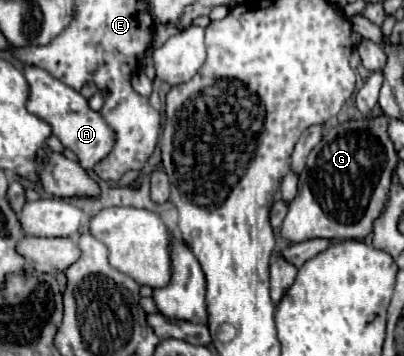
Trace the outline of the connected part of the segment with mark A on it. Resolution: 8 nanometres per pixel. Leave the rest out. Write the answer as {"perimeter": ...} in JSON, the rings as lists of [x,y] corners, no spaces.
{"perimeter":[[[26,66],[24,76],[30,84],[30,98],[26,108],[52,126],[54,136],[58,136],[64,148],[72,150],[78,156],[80,166],[92,170],[98,162],[102,162],[112,152],[116,144],[114,130],[106,124],[100,112],[88,106],[88,100],[78,90],[66,86],[64,82],[60,82],[58,78],[50,76],[46,70],[40,70],[36,66]]]}

